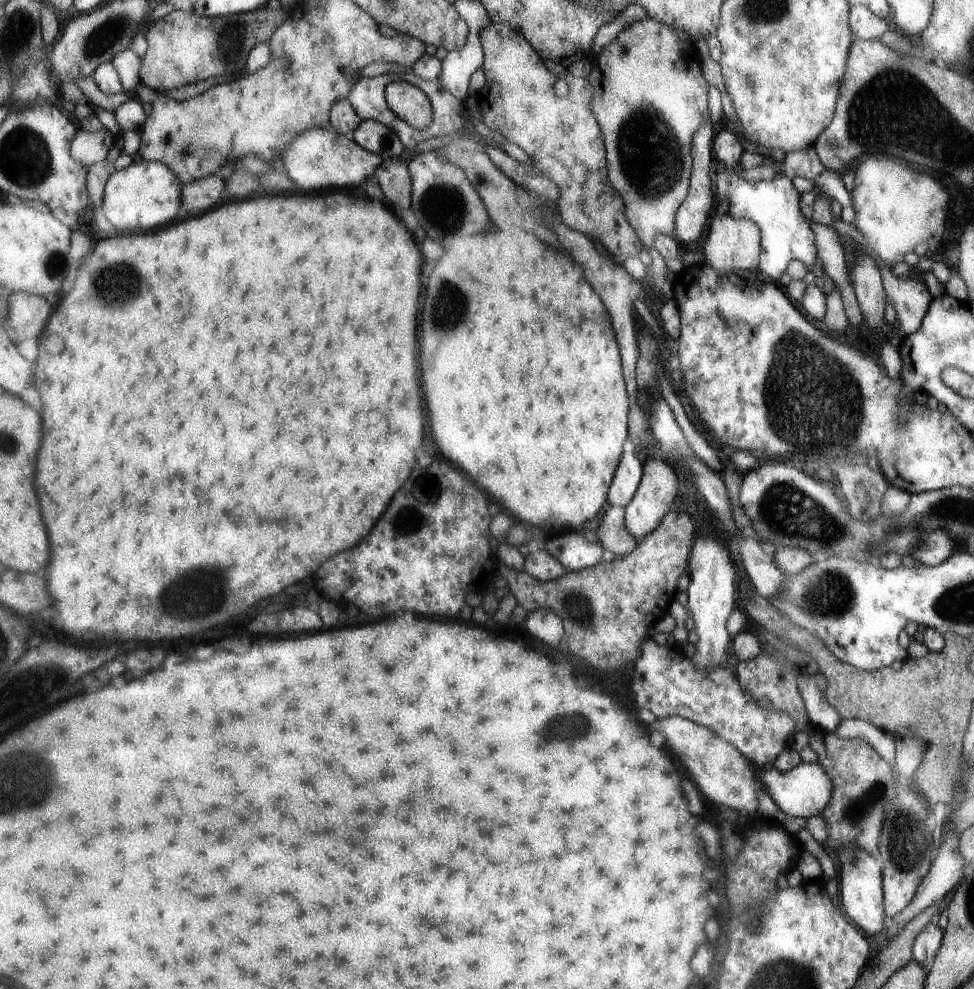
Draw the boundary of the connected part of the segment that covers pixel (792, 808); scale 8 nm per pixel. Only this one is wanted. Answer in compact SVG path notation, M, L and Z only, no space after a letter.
M799 764L789 772L779 772L773 766L767 766L759 774L759 782L765 794L769 796L769 800L775 804L775 808L783 812L787 818L807 820L811 816L819 816L831 796L831 782L825 776L825 772L819 768L819 764Z

